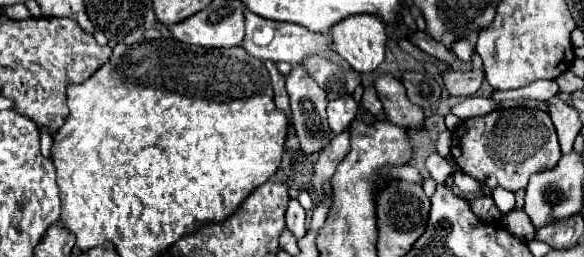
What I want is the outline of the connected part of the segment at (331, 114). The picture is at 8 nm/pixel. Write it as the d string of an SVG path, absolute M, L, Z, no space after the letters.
M341 96L333 102L329 102L327 106L327 120L329 126L335 134L341 134L343 130L347 130L349 122L353 120L353 116L357 116L359 104L355 102L353 96Z

